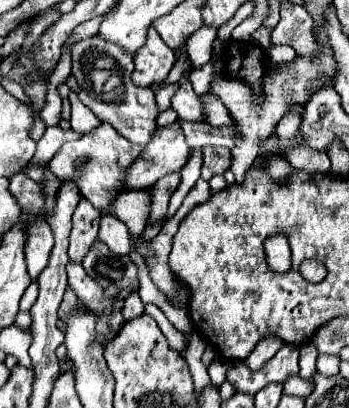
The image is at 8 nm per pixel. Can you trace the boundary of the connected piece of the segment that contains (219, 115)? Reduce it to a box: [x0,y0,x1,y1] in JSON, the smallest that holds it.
[202,94,232,126]

